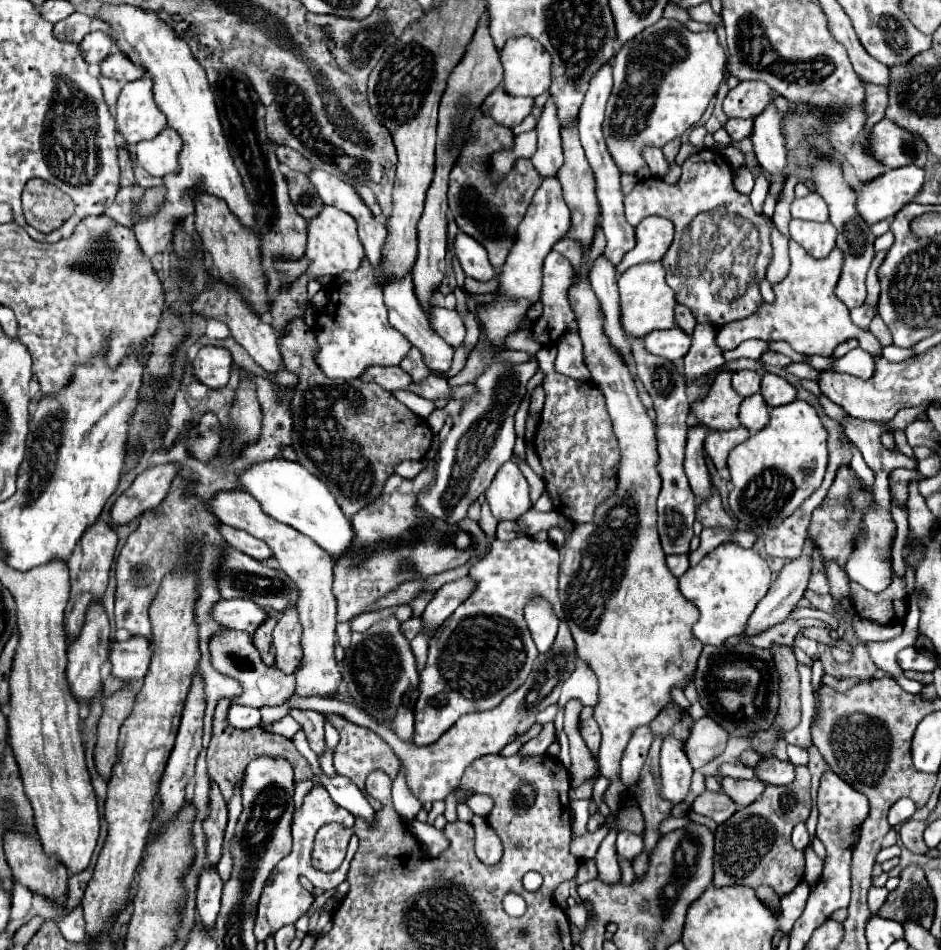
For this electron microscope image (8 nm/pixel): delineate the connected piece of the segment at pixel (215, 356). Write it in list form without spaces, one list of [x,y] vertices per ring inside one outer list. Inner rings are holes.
[[[202,347],[192,361],[194,377],[204,383],[206,387],[224,387],[228,383],[232,369],[232,355],[224,347]]]

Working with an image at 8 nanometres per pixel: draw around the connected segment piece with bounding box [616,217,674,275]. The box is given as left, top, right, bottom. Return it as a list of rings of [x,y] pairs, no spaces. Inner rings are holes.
[[[646,217],[636,227],[636,247],[630,249],[616,265],[616,273],[622,275],[636,263],[660,261],[674,239],[674,225],[664,217]]]

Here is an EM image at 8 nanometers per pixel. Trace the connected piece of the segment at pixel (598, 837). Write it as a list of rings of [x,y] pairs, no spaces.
[[[606,821],[596,833],[588,832],[588,835],[583,835],[582,837],[578,837],[573,833],[570,853],[576,855],[578,859],[592,859],[596,855],[596,851],[598,851],[600,841],[608,835],[608,831],[610,831],[610,823]]]

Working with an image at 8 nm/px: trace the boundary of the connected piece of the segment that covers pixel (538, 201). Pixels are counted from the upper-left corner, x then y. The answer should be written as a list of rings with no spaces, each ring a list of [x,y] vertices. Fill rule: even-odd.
[[[546,177],[544,183],[538,187],[538,191],[534,193],[528,213],[524,215],[524,219],[518,227],[518,239],[502,267],[502,273],[498,275],[500,289],[496,293],[500,295],[500,301],[496,301],[492,305],[482,305],[478,309],[478,317],[496,351],[502,349],[502,341],[508,333],[518,331],[518,325],[520,325],[522,317],[526,315],[526,309],[534,301],[538,301],[540,285],[542,285],[542,261],[550,253],[552,245],[566,235],[570,221],[570,210],[562,199],[562,187],[560,187],[558,177]]]

